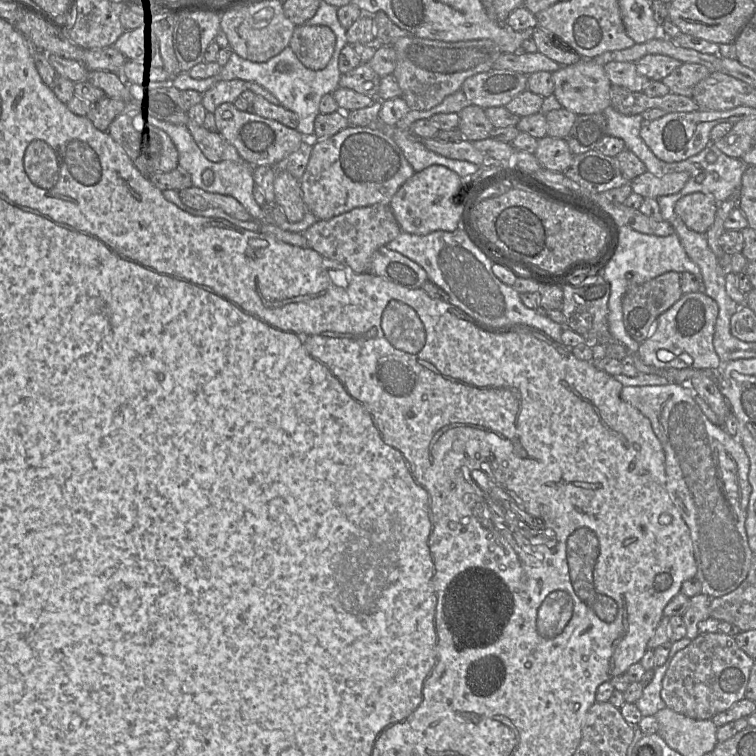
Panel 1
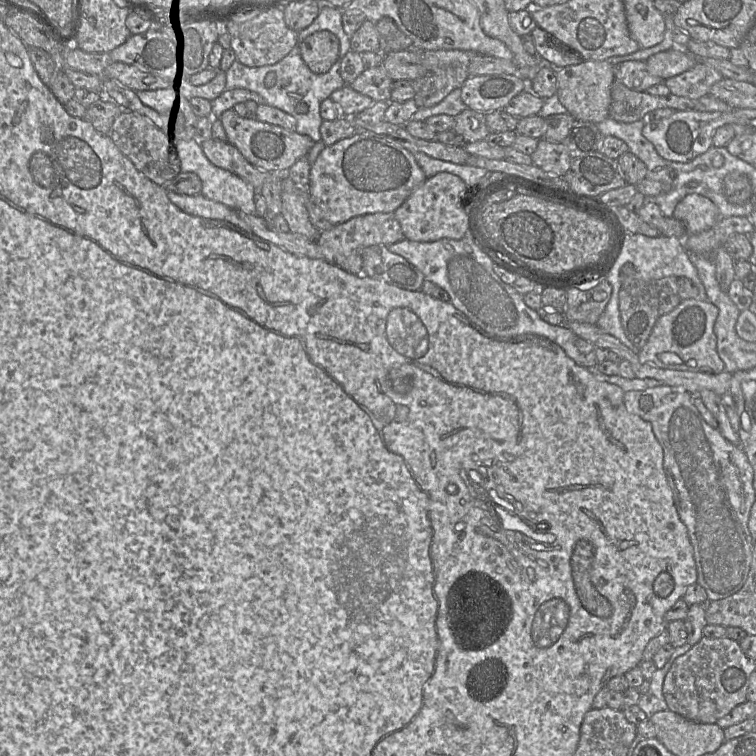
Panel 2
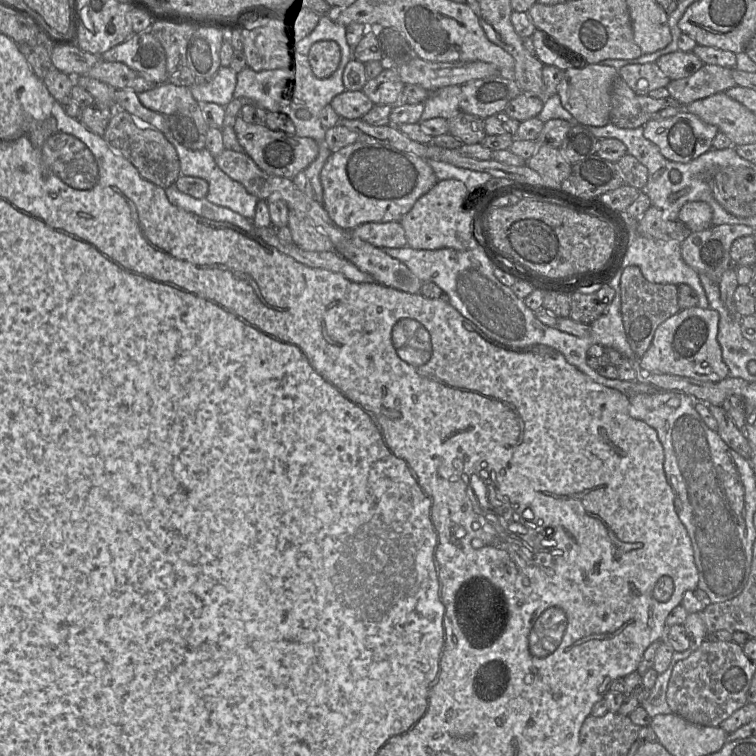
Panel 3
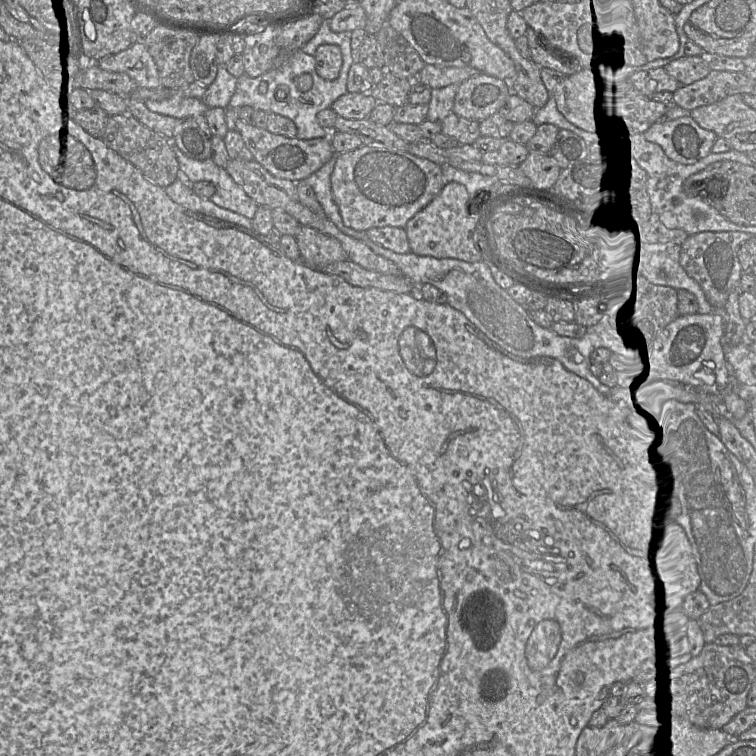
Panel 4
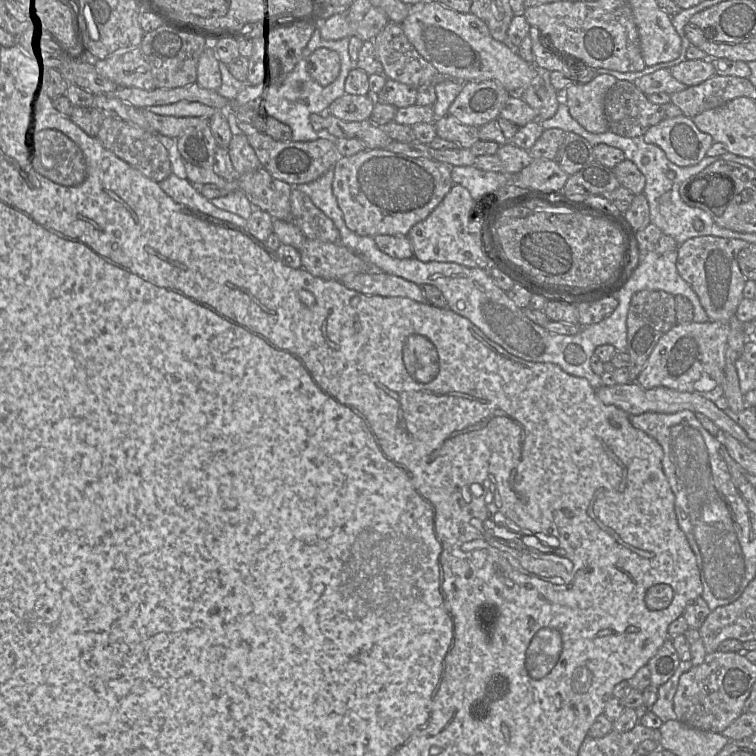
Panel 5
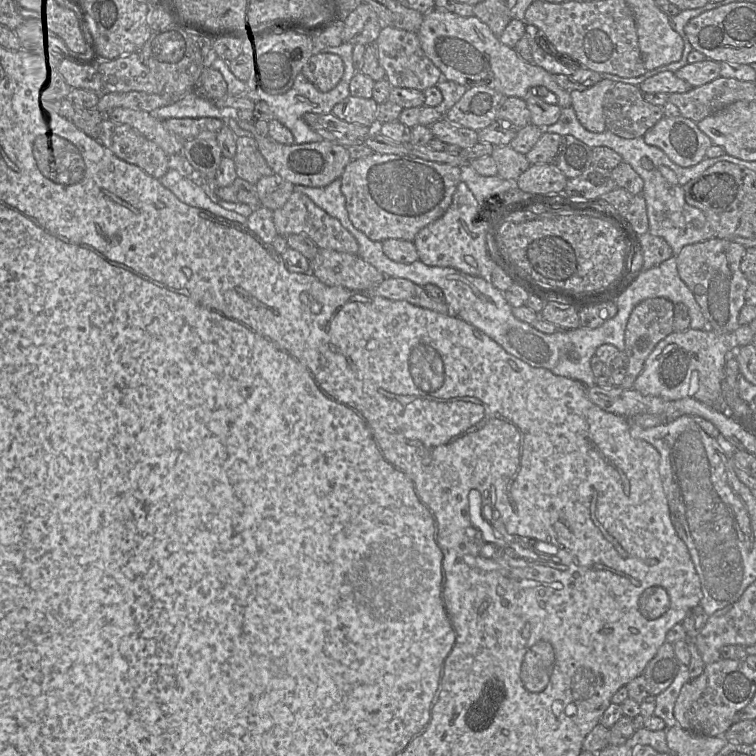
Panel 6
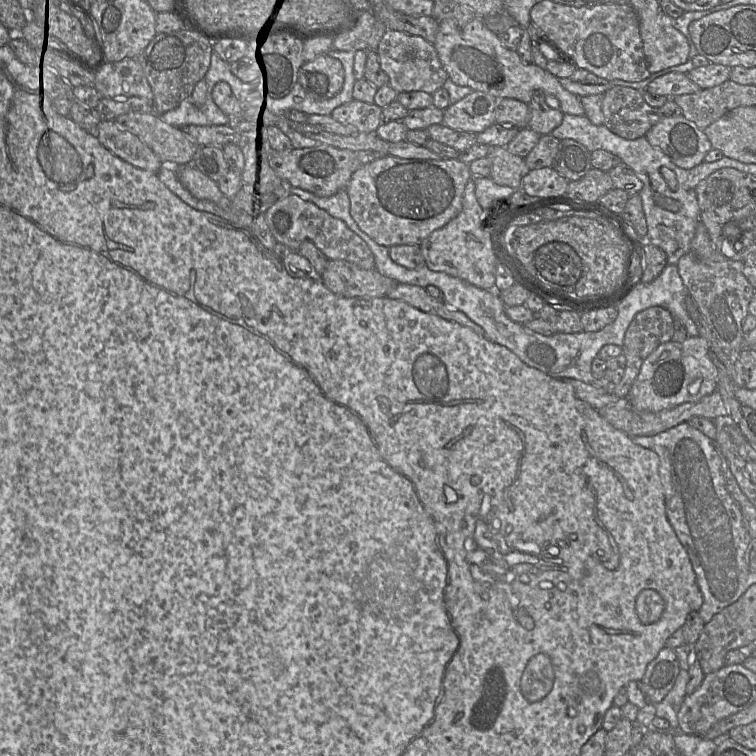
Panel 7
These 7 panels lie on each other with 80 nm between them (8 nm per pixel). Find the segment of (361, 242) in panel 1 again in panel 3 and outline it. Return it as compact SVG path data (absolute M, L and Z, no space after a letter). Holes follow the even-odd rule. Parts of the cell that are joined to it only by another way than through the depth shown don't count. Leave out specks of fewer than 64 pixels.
M400 221L368 222L355 227L351 233L378 248L401 248L408 245Z

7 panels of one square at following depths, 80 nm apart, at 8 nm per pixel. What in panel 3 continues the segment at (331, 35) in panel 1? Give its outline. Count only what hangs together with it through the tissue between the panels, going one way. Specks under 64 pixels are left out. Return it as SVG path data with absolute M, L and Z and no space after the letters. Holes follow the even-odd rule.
M321 40L309 47L308 57L316 77L325 79L337 70L341 61L341 49L335 41Z

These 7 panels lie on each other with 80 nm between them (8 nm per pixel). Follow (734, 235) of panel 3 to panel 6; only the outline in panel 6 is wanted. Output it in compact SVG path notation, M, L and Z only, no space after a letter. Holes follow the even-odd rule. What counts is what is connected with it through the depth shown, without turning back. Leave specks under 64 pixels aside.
M712 238L686 245L677 256L677 271L700 306L708 327L718 333L730 333L740 325L738 316L745 305L749 281L740 270L746 248L727 239Z

